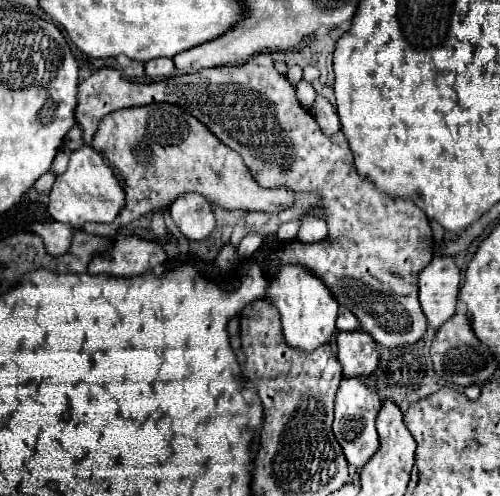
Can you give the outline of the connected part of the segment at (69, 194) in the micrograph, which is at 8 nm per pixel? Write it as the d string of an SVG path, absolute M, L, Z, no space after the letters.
M80 146L78 150L72 150L66 172L58 176L52 186L48 212L56 222L74 224L76 228L82 228L82 224L86 222L112 224L114 218L118 216L118 210L122 210L122 202L124 202L122 186L118 186L118 180L114 178L102 154L98 154L90 146Z

